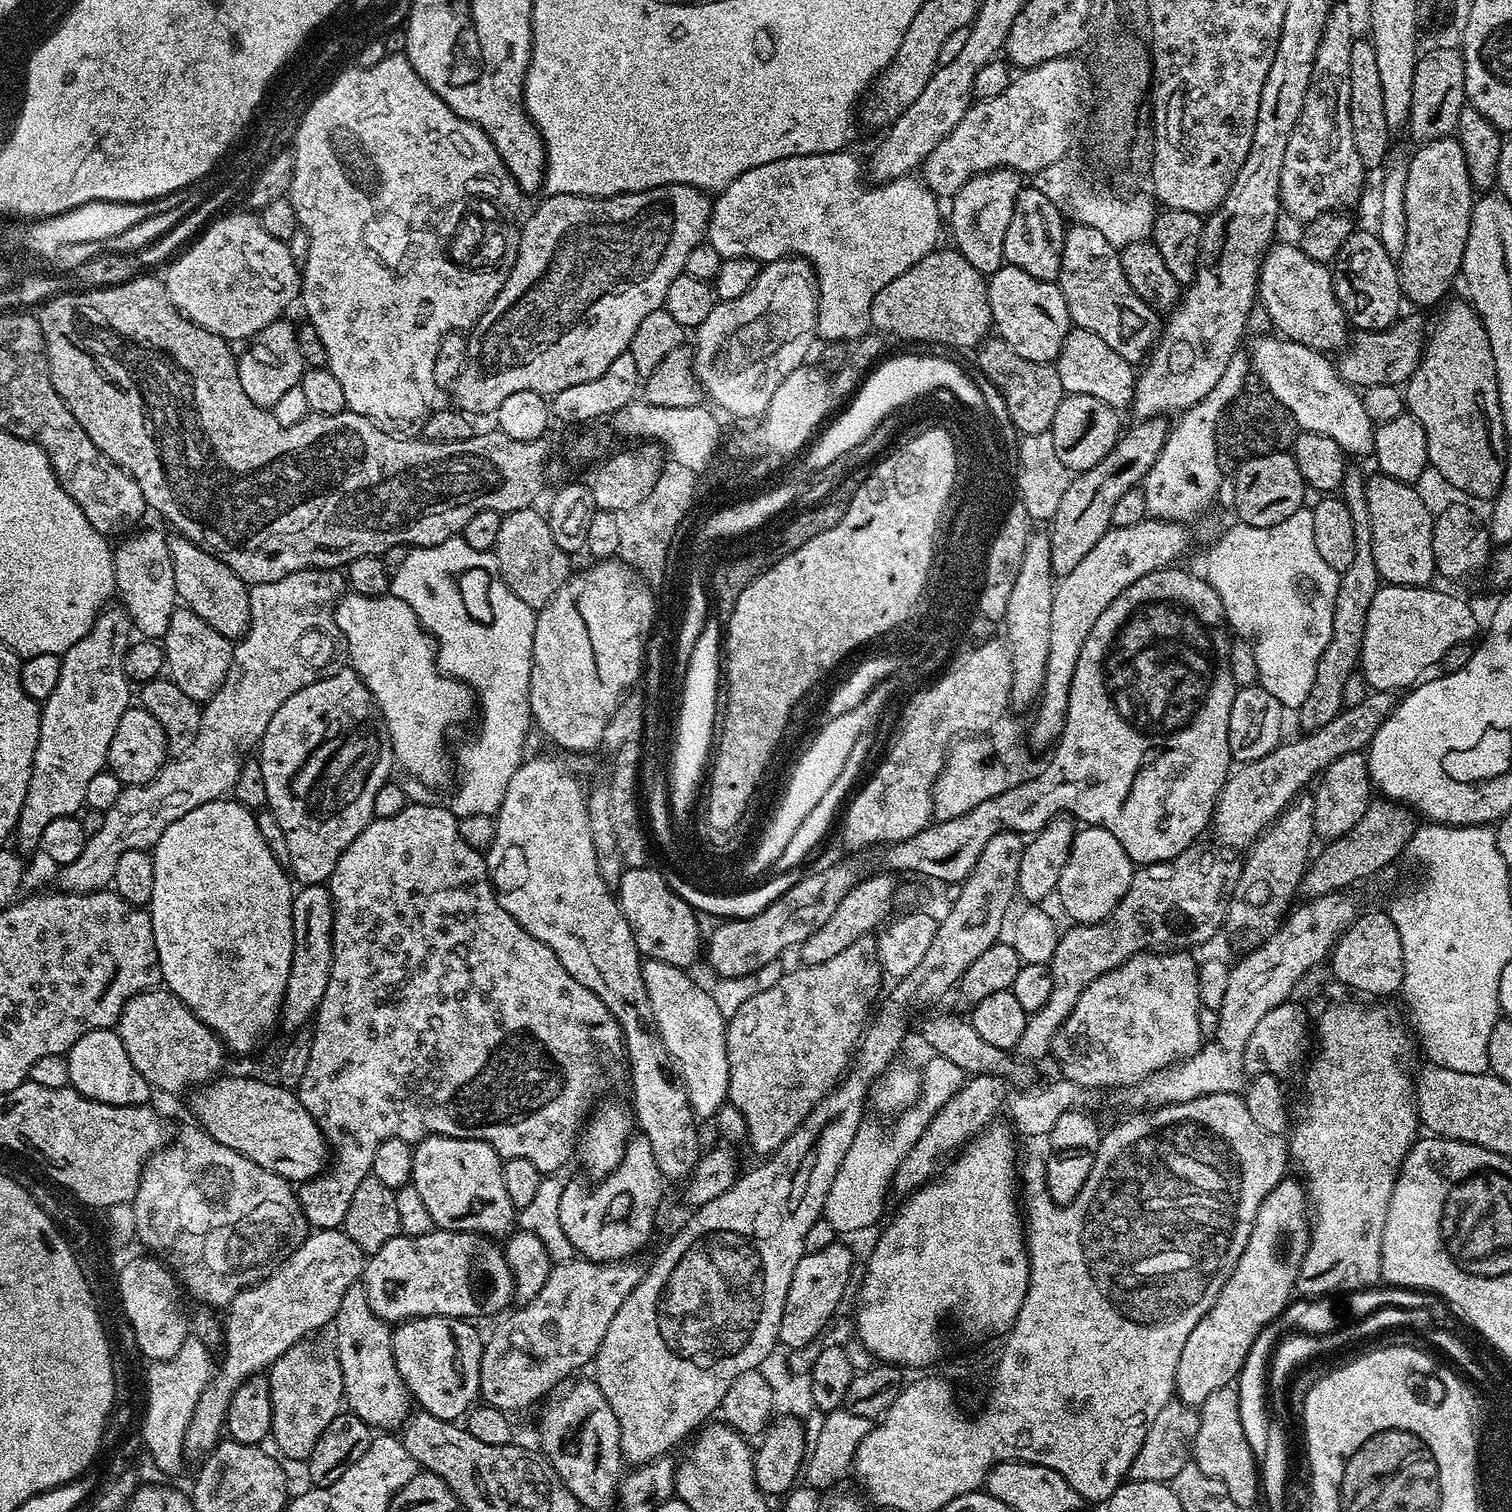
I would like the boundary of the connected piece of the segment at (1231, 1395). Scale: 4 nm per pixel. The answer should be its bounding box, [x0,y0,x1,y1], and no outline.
[1194,1386,1262,1510]

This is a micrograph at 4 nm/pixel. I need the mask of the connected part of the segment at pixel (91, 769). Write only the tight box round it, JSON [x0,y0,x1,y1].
[14,606,130,853]

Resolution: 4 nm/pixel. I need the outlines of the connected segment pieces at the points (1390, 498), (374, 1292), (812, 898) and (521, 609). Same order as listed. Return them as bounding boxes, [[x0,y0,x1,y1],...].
[[1366,474,1437,588],[362,1230,514,1322],[706,864,858,978],[390,536,536,818]]

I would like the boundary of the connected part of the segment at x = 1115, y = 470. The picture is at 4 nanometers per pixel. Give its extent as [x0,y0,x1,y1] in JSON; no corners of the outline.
[1049,417,1168,576]

